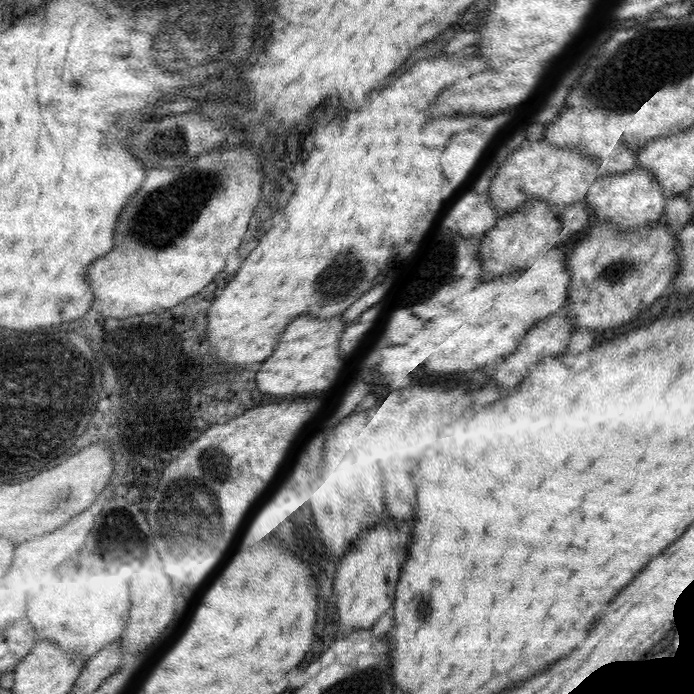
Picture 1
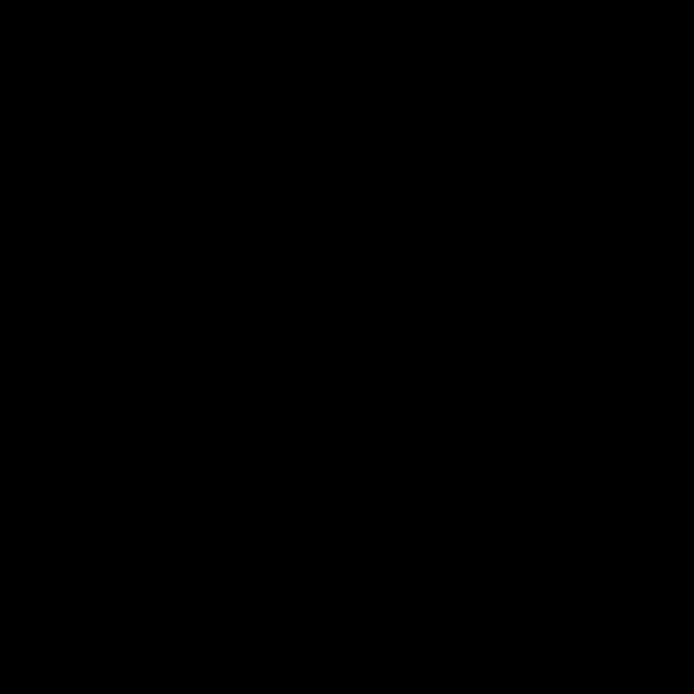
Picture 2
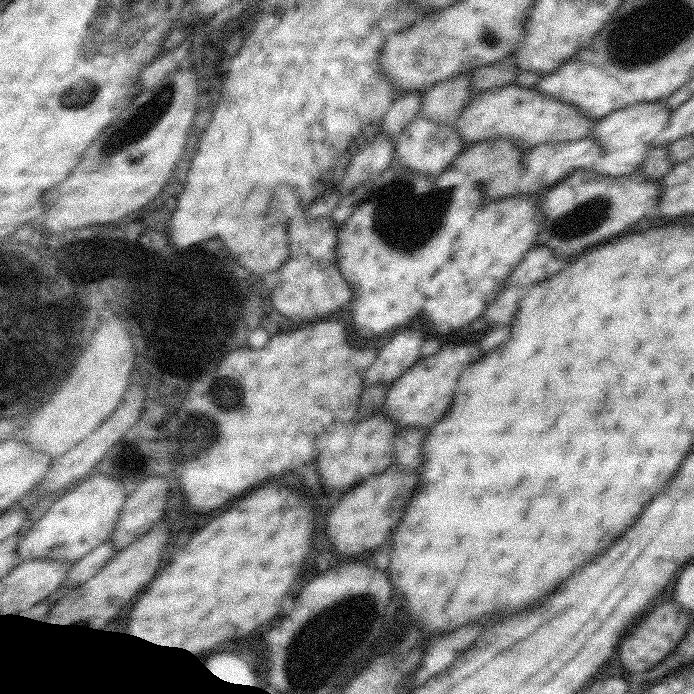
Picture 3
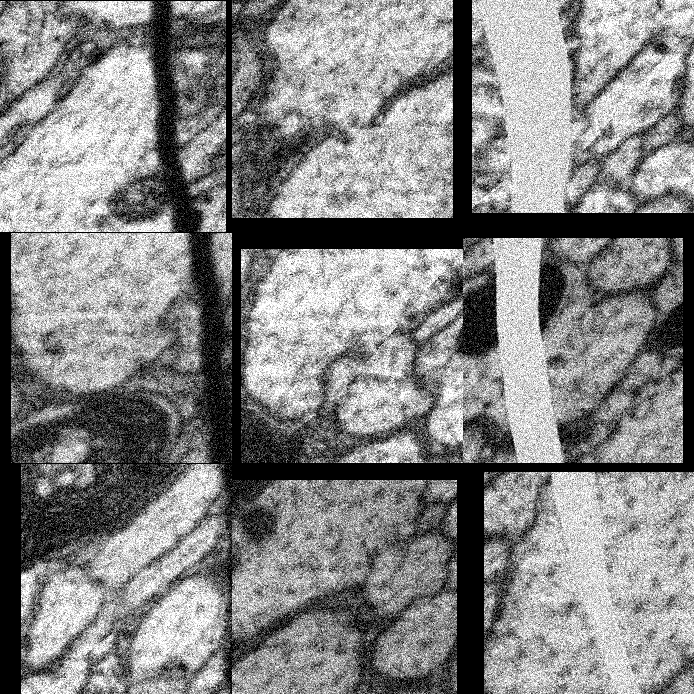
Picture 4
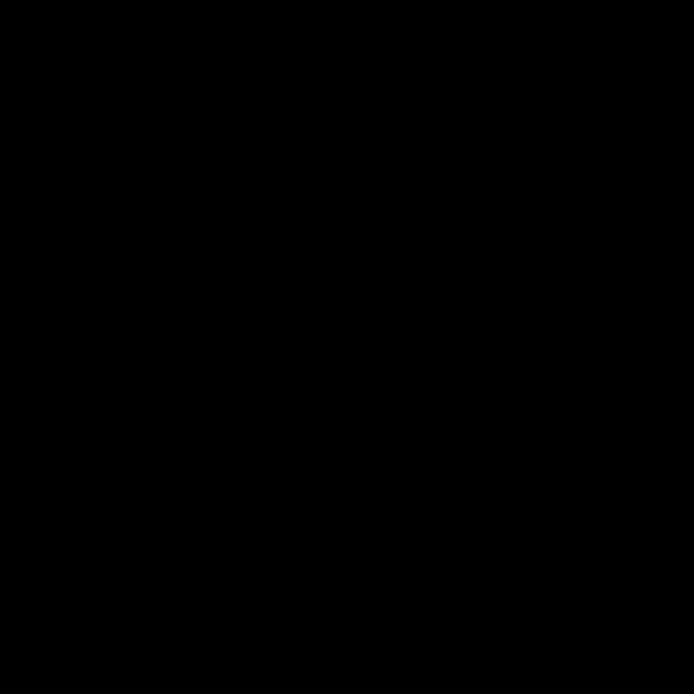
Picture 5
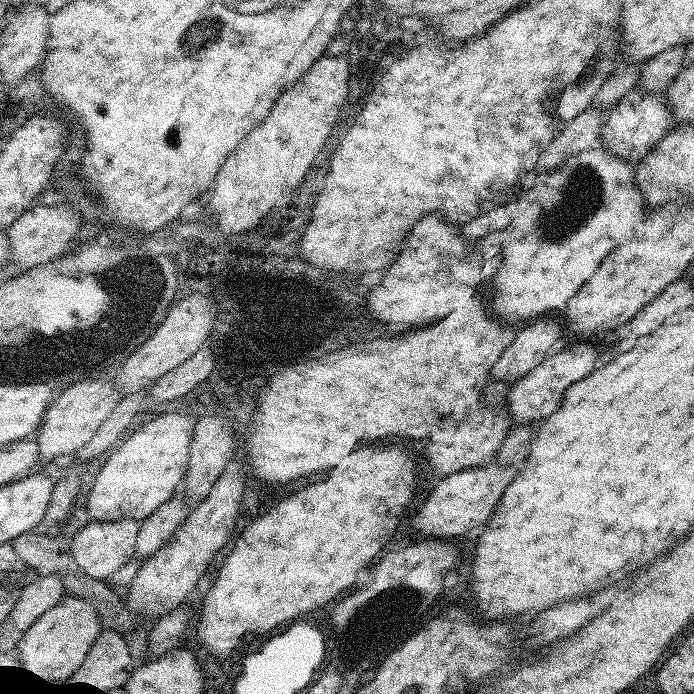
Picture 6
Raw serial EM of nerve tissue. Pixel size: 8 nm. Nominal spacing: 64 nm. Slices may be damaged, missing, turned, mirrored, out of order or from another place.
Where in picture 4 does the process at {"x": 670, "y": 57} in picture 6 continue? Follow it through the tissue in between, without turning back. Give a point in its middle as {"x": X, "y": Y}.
{"x": 618, "y": 167}

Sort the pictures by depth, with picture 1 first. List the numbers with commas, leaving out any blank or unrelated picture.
1, 3, 4, 6

